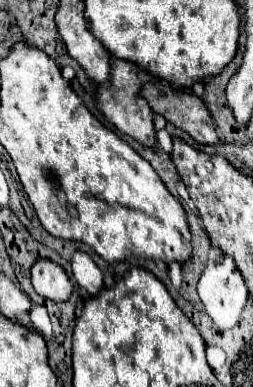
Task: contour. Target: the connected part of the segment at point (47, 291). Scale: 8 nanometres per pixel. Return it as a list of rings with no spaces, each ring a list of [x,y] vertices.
[[[39,259],[33,265],[31,283],[43,299],[51,301],[67,301],[73,293],[73,285],[63,267],[49,259]]]

